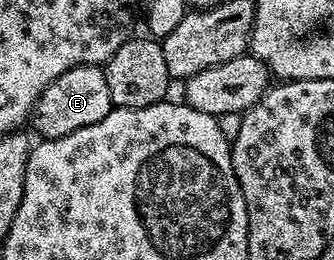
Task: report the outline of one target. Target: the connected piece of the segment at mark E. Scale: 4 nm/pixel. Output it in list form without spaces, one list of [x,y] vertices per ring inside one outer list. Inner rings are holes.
[[[83,64],[74,70],[66,70],[66,74],[54,78],[54,82],[42,90],[32,108],[31,131],[36,131],[40,140],[66,138],[66,134],[74,134],[74,130],[82,130],[82,126],[94,126],[94,122],[102,122],[102,118],[106,118],[113,107],[103,67]]]

